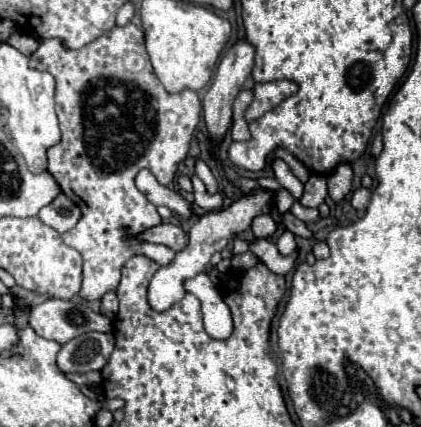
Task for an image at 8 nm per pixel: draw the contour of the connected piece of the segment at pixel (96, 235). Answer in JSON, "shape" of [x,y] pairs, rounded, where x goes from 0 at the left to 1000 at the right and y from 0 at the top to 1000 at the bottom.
{"shape":[[[314,52],[247,75],[238,89],[219,94],[190,117],[157,117],[133,89],[100,94],[90,117],[71,131],[71,155],[119,169],[133,187],[128,234],[147,328],[114,351],[114,403],[133,417],[147,450],[195,492],[185,525],[171,539],[152,543],[147,562],[162,576],[181,581],[200,609],[190,693],[209,707],[242,703],[252,684],[271,684],[285,665],[285,637],[304,604],[337,595],[380,623],[409,614],[418,595],[409,581],[328,562],[342,539],[375,529],[385,511],[399,515],[409,506],[409,492],[394,482],[375,482],[371,492],[371,482],[323,440],[318,417],[337,393],[356,393],[356,403],[380,431],[409,431],[423,384],[447,365],[447,342],[480,267],[480,239],[461,211],[432,211],[423,220],[394,215],[352,141],[342,112],[342,80]]]}

